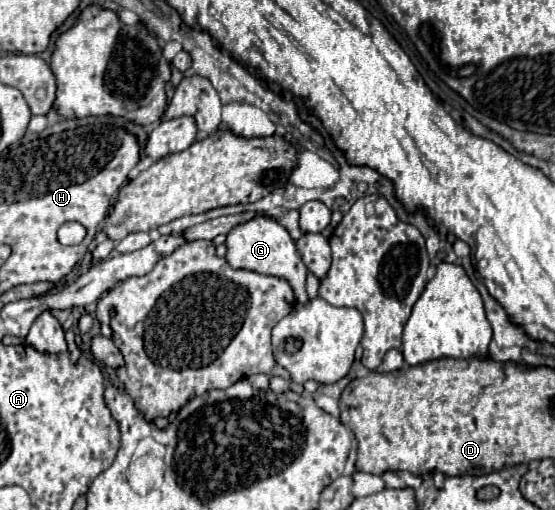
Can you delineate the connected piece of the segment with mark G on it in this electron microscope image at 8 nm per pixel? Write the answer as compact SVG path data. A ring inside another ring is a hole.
M256 217L252 221L246 221L242 225L236 225L226 239L226 261L234 267L234 269L248 269L248 271L256 271L262 275L274 275L274 277L282 277L286 279L296 295L298 303L306 303L308 295L306 295L306 275L308 269L302 263L300 253L296 251L296 245L292 241L292 237L288 235L288 231L276 223L270 217Z

